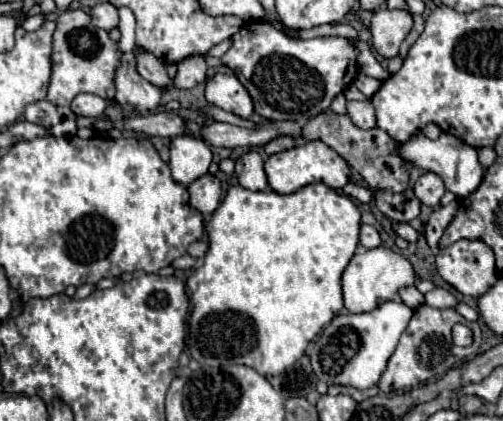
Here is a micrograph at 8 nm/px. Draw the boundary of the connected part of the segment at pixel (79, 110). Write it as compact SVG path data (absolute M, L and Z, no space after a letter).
M80 93L74 97L70 109L76 113L76 115L82 115L82 117L100 117L104 115L104 109L106 109L106 101L98 95L92 95L92 93Z

